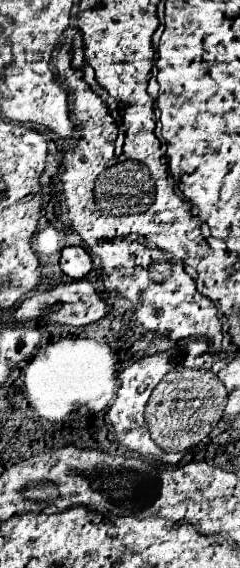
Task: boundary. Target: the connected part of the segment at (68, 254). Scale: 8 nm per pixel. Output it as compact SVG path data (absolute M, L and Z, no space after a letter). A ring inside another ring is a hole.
M69 246L61 252L61 270L69 278L85 278L91 270L91 256L81 246Z

